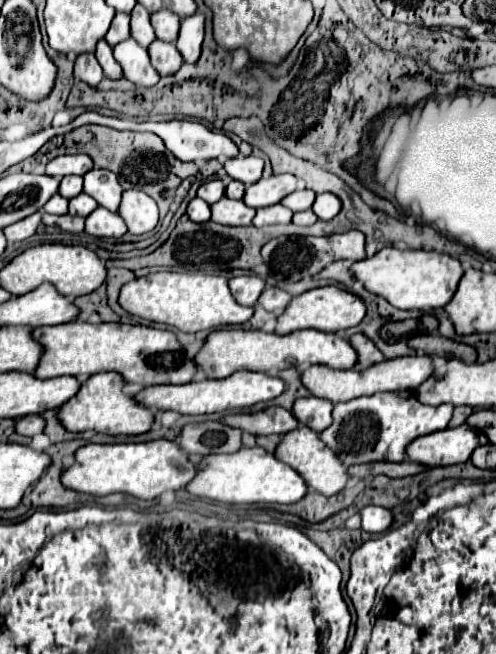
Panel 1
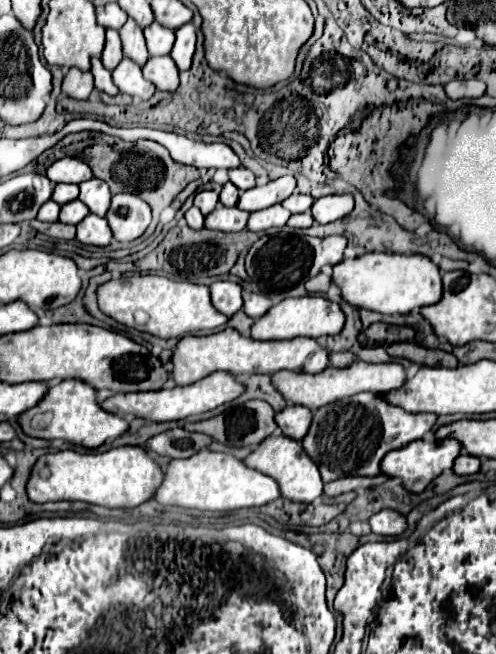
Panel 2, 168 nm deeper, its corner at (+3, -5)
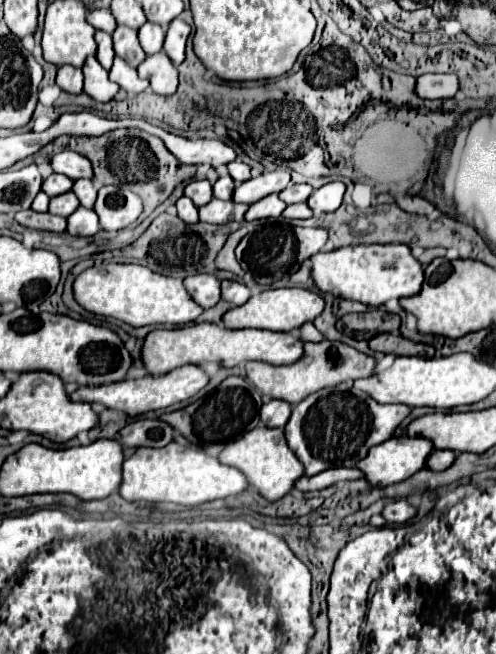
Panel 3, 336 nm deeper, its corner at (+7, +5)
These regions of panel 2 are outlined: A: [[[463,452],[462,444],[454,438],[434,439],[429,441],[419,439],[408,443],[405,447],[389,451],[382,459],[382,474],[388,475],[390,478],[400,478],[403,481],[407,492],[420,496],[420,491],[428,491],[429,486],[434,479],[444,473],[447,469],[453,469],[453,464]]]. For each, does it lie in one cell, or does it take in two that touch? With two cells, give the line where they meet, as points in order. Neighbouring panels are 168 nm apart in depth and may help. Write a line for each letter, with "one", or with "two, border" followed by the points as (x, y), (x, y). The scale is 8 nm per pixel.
A: one

